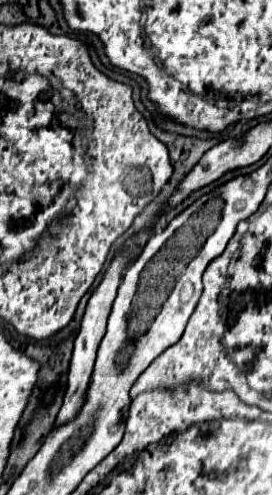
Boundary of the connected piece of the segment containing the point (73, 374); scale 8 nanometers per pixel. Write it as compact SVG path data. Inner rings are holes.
M153 220L151 224L147 224L141 232L133 234L117 252L115 252L115 258L113 262L109 264L109 268L105 270L103 274L103 280L101 284L93 290L89 302L87 302L87 310L85 310L85 316L81 320L81 328L79 328L79 334L75 338L75 348L73 348L73 358L71 358L71 366L69 366L69 382L67 382L67 390L65 390L65 398L63 398L63 406L59 410L59 416L57 416L57 422L55 424L63 424L65 420L71 420L81 404L83 404L83 396L85 396L85 390L89 386L89 378L91 378L91 372L93 372L93 364L95 364L95 354L97 354L97 348L99 348L99 342L101 338L105 336L105 326L107 326L107 318L109 318L109 312L111 312L111 304L117 296L117 288L119 288L119 282L121 278L125 276L125 270L129 268L129 264L133 264L133 260L137 260L137 256L141 254L143 246L147 244L147 240L155 234L155 228L157 228L157 220Z

